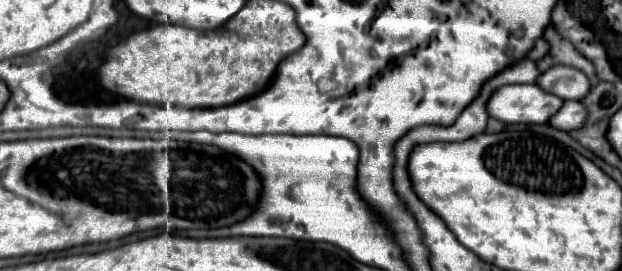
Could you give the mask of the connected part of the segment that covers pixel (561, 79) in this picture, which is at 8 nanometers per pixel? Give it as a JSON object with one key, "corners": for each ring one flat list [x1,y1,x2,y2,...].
{"corners":[[551,67,539,77,537,85,553,95,559,95,563,101,581,101,591,89,589,79,573,67]]}

